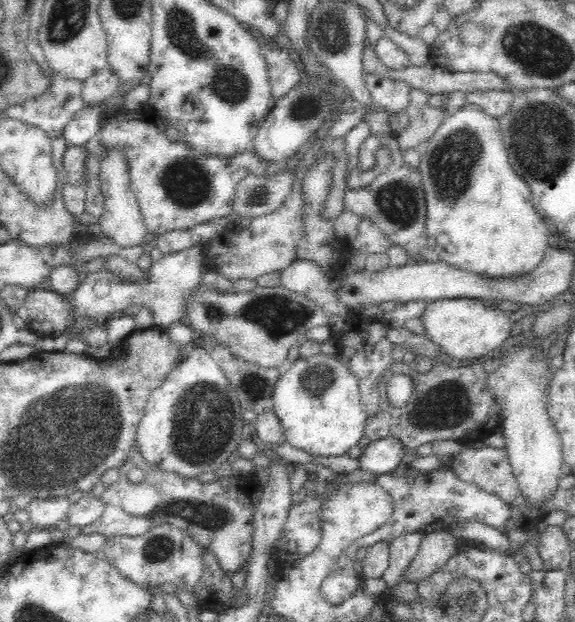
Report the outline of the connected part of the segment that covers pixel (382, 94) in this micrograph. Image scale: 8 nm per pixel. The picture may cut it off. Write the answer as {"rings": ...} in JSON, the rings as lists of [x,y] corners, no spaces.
{"rings":[[[365,73],[364,81],[372,102],[386,106],[392,113],[405,111],[409,104],[409,85],[404,80]]]}

